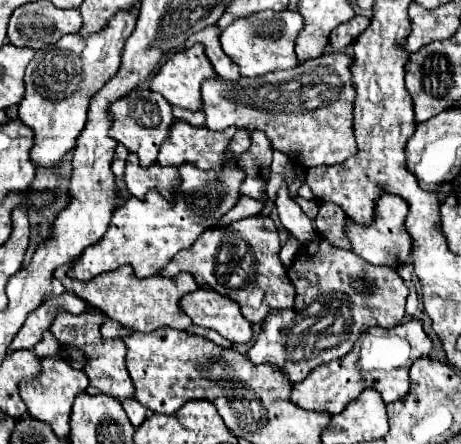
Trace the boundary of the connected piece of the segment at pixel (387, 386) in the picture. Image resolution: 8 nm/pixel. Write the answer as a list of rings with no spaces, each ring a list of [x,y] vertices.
[[[419,320],[397,324],[395,328],[369,328],[353,344],[351,352],[329,364],[321,364],[311,370],[307,380],[299,382],[291,390],[291,402],[299,404],[303,410],[327,412],[331,416],[339,414],[351,400],[355,400],[365,388],[377,390],[385,404],[401,400],[409,390],[409,368],[415,358],[429,356],[431,338],[425,334]]]

